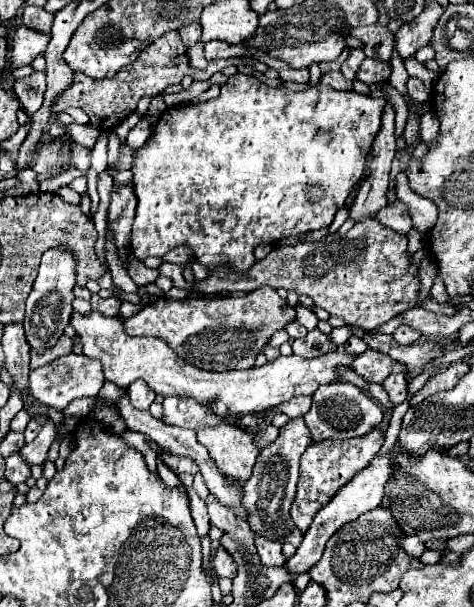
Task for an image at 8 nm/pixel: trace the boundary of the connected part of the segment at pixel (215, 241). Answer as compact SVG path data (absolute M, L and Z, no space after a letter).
M241 73L229 77L229 81L221 85L221 93L217 99L167 109L157 121L149 143L145 143L139 149L139 155L133 161L133 185L135 185L135 195L139 197L139 209L133 221L133 235L131 235L131 247L135 257L139 261L143 261L145 257L163 257L167 251L171 251L177 245L189 245L195 253L195 259L205 267L209 267L211 271L221 263L231 263L233 269L243 273L253 265L255 261L253 249L259 243L273 243L289 235L299 235L305 231L317 231L317 229L329 227L333 223L337 209L345 205L349 193L363 177L365 157L371 151L377 129L381 127L379 121L381 121L381 101L369 95L359 95L355 91L335 91L327 85L317 85L317 87L309 87L305 91L293 93L289 89L267 87L259 83L255 77L241 75Z

